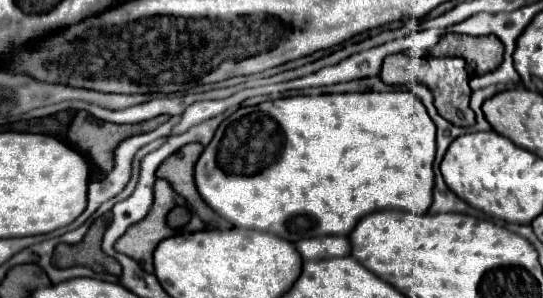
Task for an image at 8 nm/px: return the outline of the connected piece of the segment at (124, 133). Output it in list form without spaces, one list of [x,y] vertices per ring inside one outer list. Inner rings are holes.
[[[77,114],[67,130],[67,140],[77,152],[89,156],[103,172],[109,172],[113,166],[113,148],[119,146],[119,142],[123,142],[129,136],[155,130],[159,124],[167,120],[169,116],[157,116],[153,120],[131,126],[99,122],[87,114]]]

